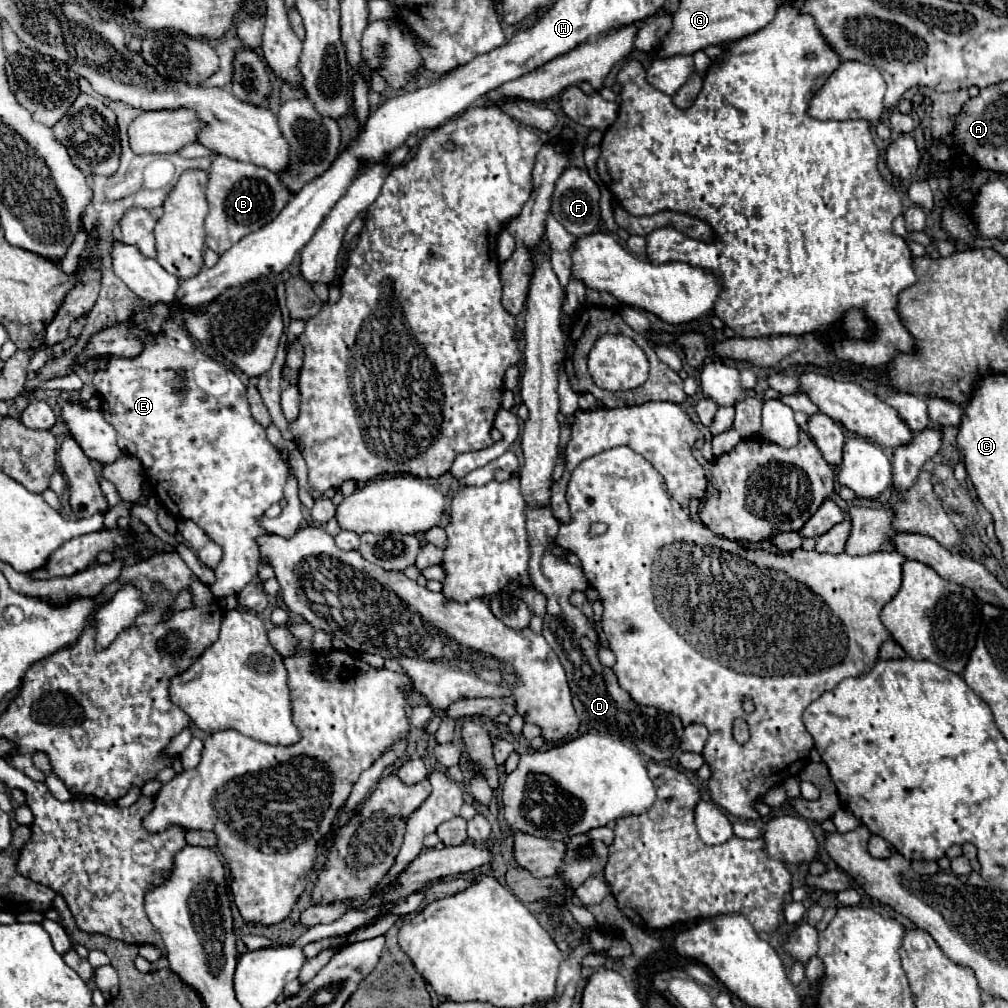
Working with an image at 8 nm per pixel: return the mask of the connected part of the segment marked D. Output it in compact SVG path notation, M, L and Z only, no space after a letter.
M527 507L527 531L529 531L529 541L531 541L531 553L533 553L529 561L529 573L531 573L533 587L547 597L543 637L547 639L549 647L557 653L561 665L565 667L569 689L573 695L575 713L579 715L581 725L597 729L611 737L629 741L653 761L665 761L679 749L679 741L683 735L681 719L671 713L661 713L655 707L645 707L645 705L635 703L625 691L621 691L615 673L599 663L597 633L589 627L581 609L569 603L569 593L575 589L586 591L589 583L581 567L569 565L565 559L559 559L551 553L549 543L551 539L557 537L557 529L559 529L559 523L553 517L549 507L543 507L543 509Z

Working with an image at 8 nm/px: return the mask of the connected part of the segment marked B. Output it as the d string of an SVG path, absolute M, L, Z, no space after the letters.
M217 155L209 169L209 183L207 183L207 201L209 201L209 215L205 219L205 243L215 253L225 253L231 245L239 239L249 235L251 231L261 229L269 221L273 221L281 209L287 205L291 193L283 187L279 175L265 167L257 167L253 163L243 163L229 159L225 155Z

